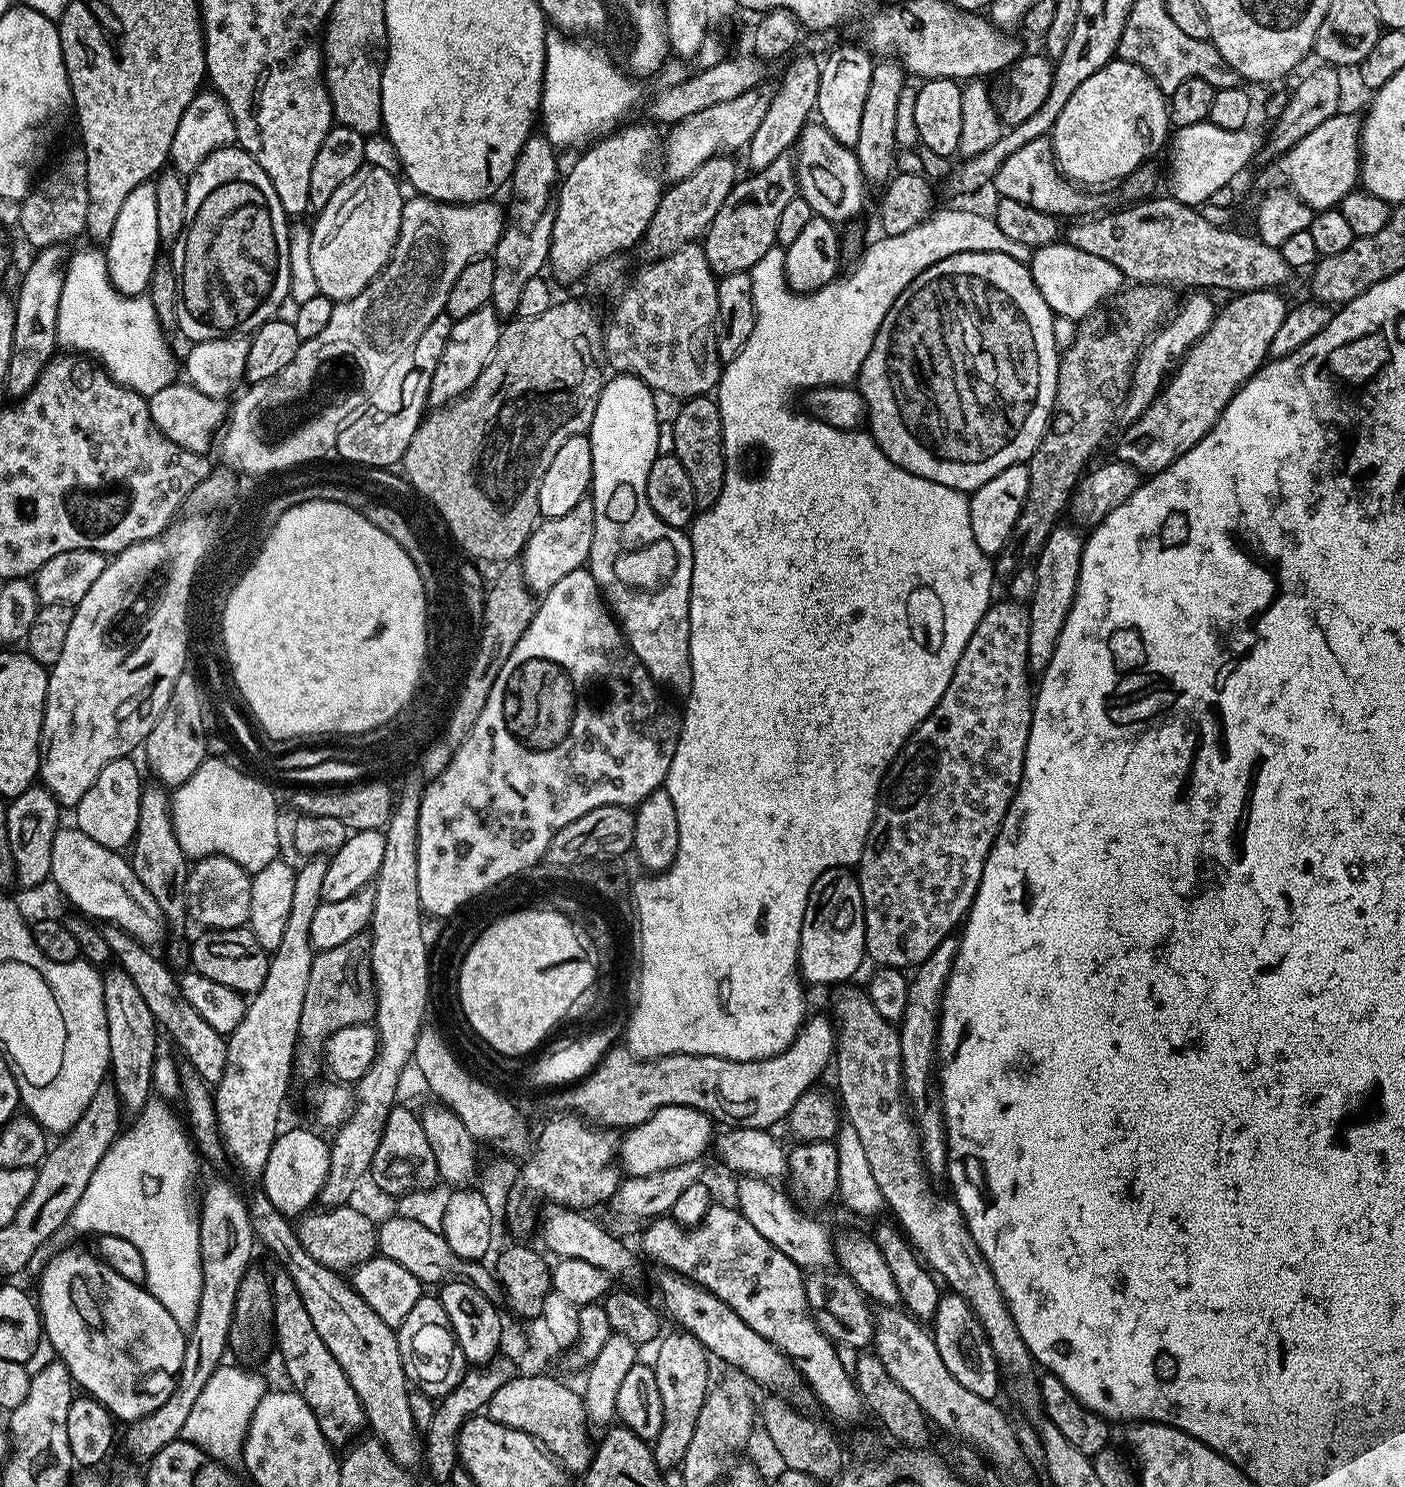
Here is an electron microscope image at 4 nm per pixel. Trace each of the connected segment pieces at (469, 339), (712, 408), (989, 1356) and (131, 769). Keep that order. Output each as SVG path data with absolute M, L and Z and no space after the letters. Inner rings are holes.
M489 306L482 310L474 310L474 314L466 314L466 318L455 321L450 330L450 338L446 342L446 350L442 350L442 358L438 362L438 370L434 370L434 378L430 382L428 404L443 406L470 390L482 374L486 362L494 354L498 346L498 338L502 327L501 317L496 315L496 309Z
M711 395L692 396L679 405L676 417L670 420L673 432L673 453L682 462L690 483L694 485L694 498L697 509L703 510L718 502L718 494L722 494L726 457L724 455L724 435L722 434L722 418L720 408Z
M941 1295L936 1315L930 1321L930 1331L938 1346L938 1354L942 1354L942 1362L946 1362L946 1370L950 1370L966 1390L978 1394L978 1398L996 1400L1002 1385L1000 1367L996 1364L994 1350L988 1345L986 1330L982 1330L982 1322L978 1322L974 1310L970 1310L961 1296Z
M125 758L110 762L110 766L106 766L106 770L98 774L94 786L90 786L86 794L82 794L74 809L75 827L79 828L82 834L94 838L94 842L107 848L124 850L136 839L140 799L145 785L140 784L140 772L136 769L134 761L135 759Z

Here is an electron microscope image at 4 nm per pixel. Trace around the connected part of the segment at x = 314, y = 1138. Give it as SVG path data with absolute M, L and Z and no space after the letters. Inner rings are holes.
M304 1128L281 1131L270 1150L270 1158L266 1158L262 1191L268 1195L276 1209L289 1218L307 1213L317 1203L323 1183L326 1182L327 1171L330 1170L329 1141L324 1141L319 1136L321 1133L316 1132L307 1132Z

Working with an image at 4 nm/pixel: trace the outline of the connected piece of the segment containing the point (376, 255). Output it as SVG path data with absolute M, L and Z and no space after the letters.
M366 162L354 174L354 178L346 178L338 190L334 190L334 198L326 202L324 208L319 209L316 224L311 225L310 263L318 281L318 290L321 296L330 298L333 302L352 300L388 265L396 239L400 233L402 222L402 206L405 193L400 193L401 181L391 176L380 164Z

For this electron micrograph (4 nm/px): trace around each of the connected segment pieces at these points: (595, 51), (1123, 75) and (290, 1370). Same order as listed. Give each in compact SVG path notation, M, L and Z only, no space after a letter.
M555 35L546 39L544 93L540 99L539 115L542 117L543 135L553 146L563 150L575 144L587 145L611 133L621 123L619 120L639 102L640 88L636 85L639 83L611 55L608 57L600 48L591 48L587 39Z
M1119 58L1102 66L1098 74L1090 74L1074 90L1050 133L1052 153L1056 155L1060 173L1073 184L1089 189L1127 180L1134 170L1145 167L1160 147L1165 147L1169 136L1165 92L1142 66Z
M277 1267L275 1271L270 1276L272 1328L275 1347L280 1347L280 1356L284 1359L284 1372L292 1383L289 1385L303 1398L306 1406L314 1410L314 1418L318 1418L318 1426L329 1444L333 1449L343 1449L357 1439L355 1436L360 1431L365 1431L364 1407L358 1394L354 1394L354 1386L350 1386L342 1366L338 1366L334 1354L326 1350L326 1342L322 1342L318 1335L318 1329L302 1302L302 1294L298 1294L298 1286L294 1286L290 1274L286 1274L284 1268Z

